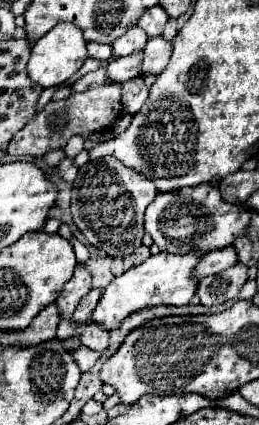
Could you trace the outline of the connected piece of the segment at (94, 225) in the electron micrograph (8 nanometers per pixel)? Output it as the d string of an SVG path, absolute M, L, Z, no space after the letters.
M104 157L96 161L88 161L78 169L78 177L72 183L72 217L82 235L112 257L126 257L138 245L142 245L144 235L144 211L156 197L156 183L152 183L146 175L124 167L116 157Z

